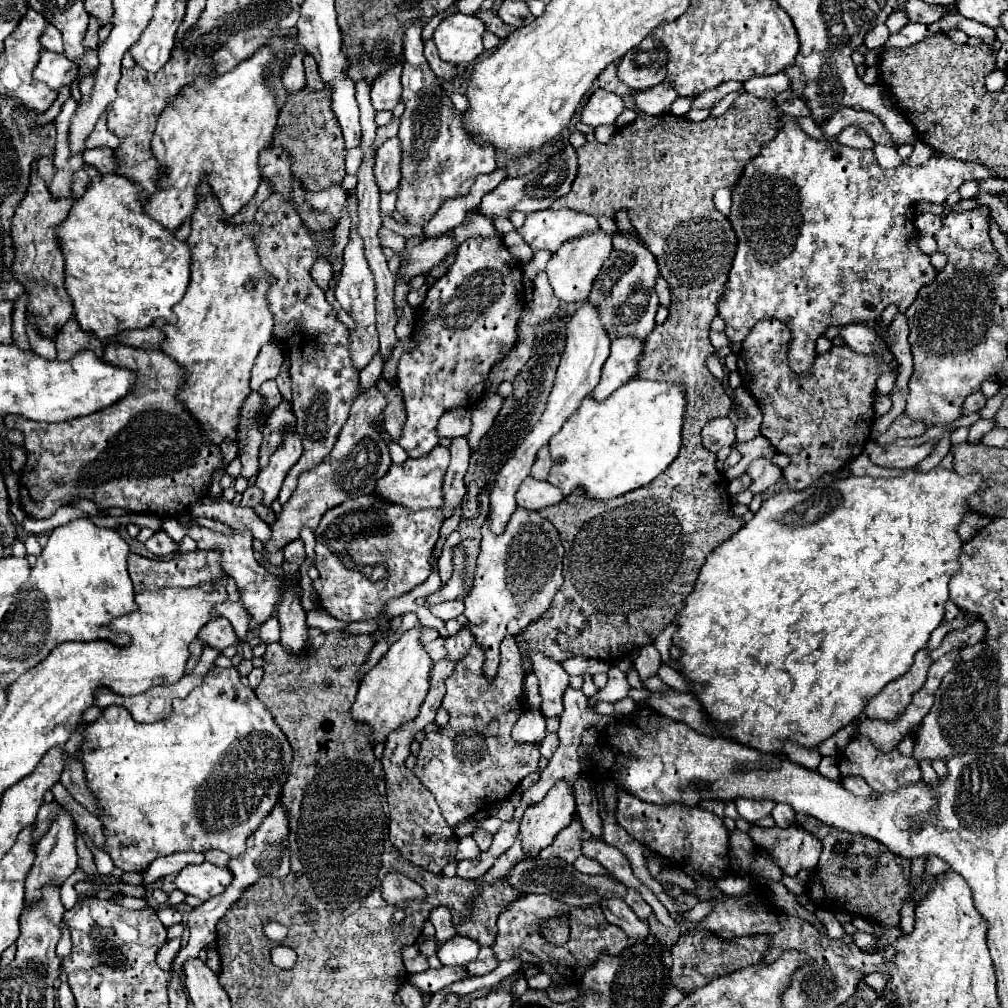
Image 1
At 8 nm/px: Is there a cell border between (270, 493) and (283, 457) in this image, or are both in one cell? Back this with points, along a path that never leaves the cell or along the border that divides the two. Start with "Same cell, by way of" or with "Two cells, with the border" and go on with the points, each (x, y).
Same cell, by way of (276, 475)

